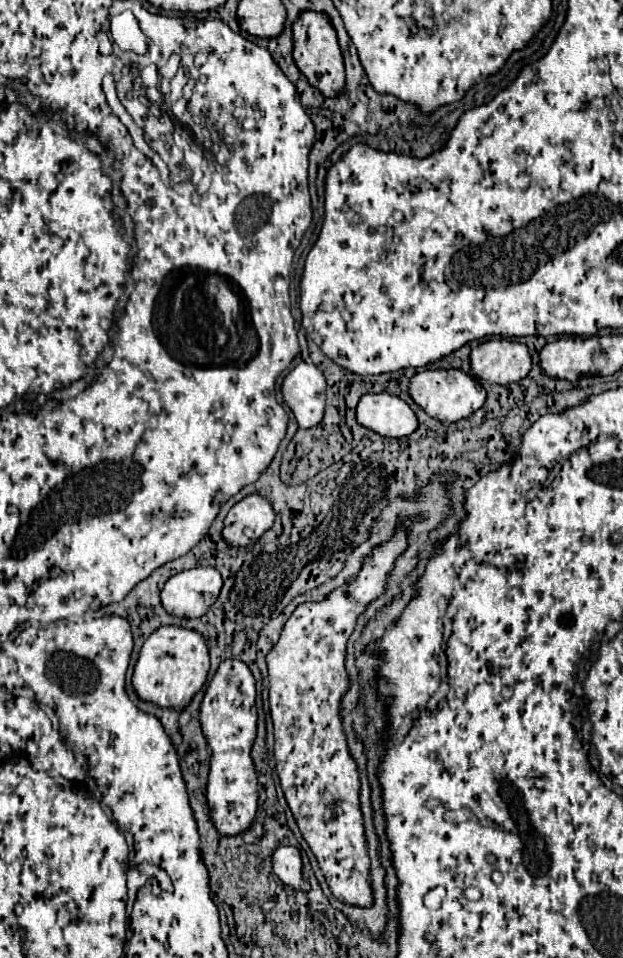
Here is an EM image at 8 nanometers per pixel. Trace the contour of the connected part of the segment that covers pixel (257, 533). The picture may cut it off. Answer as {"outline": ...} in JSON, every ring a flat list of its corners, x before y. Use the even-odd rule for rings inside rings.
{"outline":[[246,496,228,512,222,536,228,544,248,546,252,540,258,540,266,530,270,530,270,526,274,524,274,516,276,514,272,510,272,504,264,496]]}

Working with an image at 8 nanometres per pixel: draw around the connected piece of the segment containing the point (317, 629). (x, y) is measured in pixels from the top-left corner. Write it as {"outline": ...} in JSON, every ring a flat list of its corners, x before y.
{"outline":[[398,528,394,538,388,544,374,548,372,556,366,560,366,564,358,574,358,580,352,586,332,592,326,600,299,605,290,616,290,620,286,622,278,644,266,656,268,674,270,674,268,676,270,678,268,680,270,714,274,720,274,758,276,758,276,770,280,776,286,802,296,818,302,838,308,842,312,854,316,856,332,894,338,900,354,906,370,906,372,890,368,882,370,860,366,852,366,836,362,826,362,812,358,806,360,780,358,780,356,764,348,754,342,722,338,716,340,696,346,692,346,686,348,686,344,652,346,652,346,640,354,628,358,614,364,610,364,606,370,600,374,600,382,592,384,582,390,570,394,568,394,560,404,552,404,548,406,548,406,532]]}

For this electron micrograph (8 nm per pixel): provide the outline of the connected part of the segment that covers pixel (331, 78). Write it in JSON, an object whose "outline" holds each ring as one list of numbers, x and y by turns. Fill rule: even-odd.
{"outline":[[302,12,300,18,292,26,294,32,294,62,298,70,306,76,306,80,320,90,326,98,336,98,342,94,346,80,344,80,344,62,342,52,336,40,336,32,326,14,320,12]]}

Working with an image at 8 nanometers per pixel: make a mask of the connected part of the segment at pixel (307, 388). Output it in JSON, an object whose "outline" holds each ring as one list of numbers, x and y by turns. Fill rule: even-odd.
{"outline":[[308,362,294,366,282,382,282,398,296,416,300,428,314,428,322,422,326,402,326,380]]}

